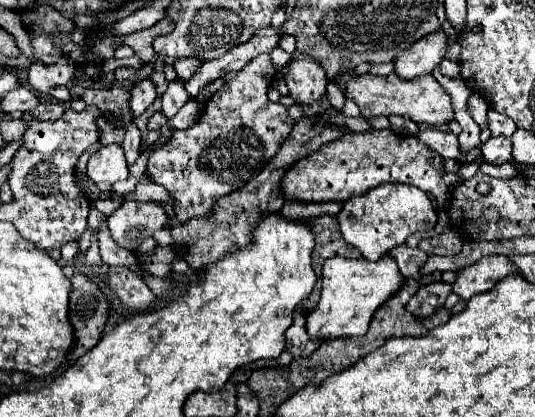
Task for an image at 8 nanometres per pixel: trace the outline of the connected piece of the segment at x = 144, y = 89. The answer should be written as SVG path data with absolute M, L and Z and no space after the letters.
M145 79L141 81L133 91L131 91L131 97L129 97L129 109L131 109L131 115L133 117L139 117L153 101L155 101L157 93L155 93L155 85Z

